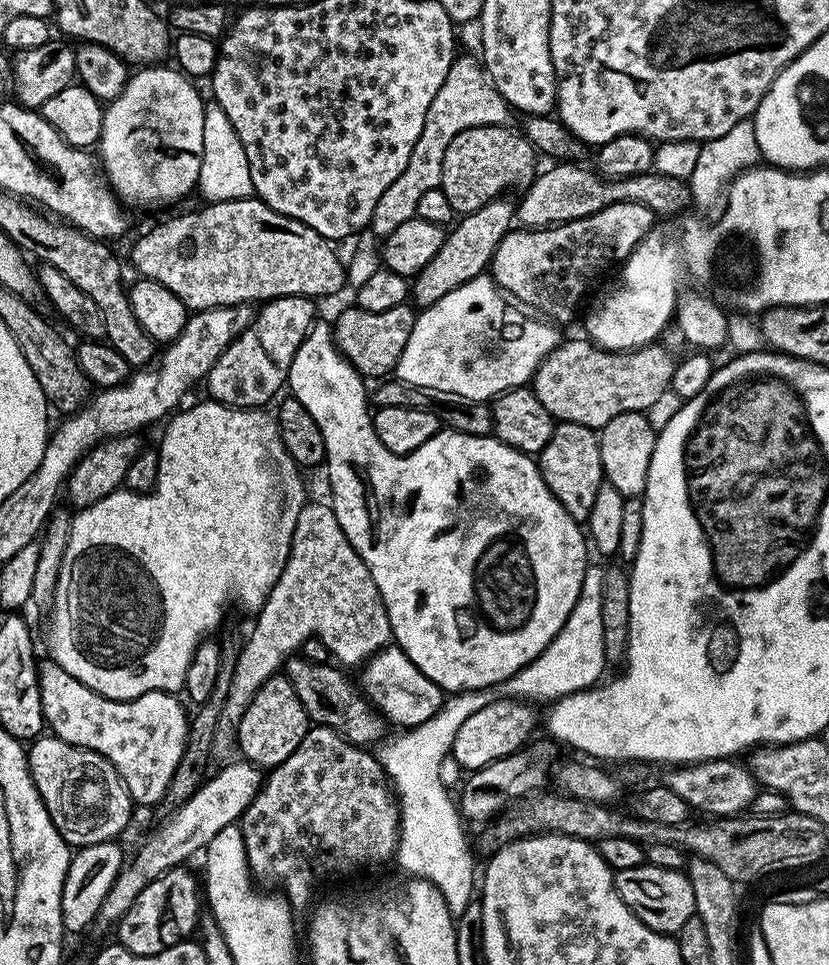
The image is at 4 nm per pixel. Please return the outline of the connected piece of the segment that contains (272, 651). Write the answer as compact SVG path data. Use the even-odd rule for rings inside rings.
M305 503L304 508L298 514L296 529L292 535L292 545L286 566L278 578L278 582L270 590L270 594L264 600L263 606L258 610L260 616L248 641L243 641L243 648L237 665L234 669L233 684L222 707L221 717L218 718L215 747L224 748L233 743L236 727L240 724L242 714L246 706L258 694L262 682L277 675L287 665L290 658L295 657L303 649L310 637L318 638L328 647L329 657L333 661L344 664L363 665L369 656L380 652L393 643L392 627L386 606L378 594L378 586L374 586L374 578L362 562L362 558L350 546L342 526L338 526L338 518L334 514L331 503L312 504Z

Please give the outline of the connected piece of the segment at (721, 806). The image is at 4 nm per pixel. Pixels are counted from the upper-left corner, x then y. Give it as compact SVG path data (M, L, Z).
M735 759L726 760L707 760L701 764L685 764L683 766L673 767L662 780L663 787L674 790L674 794L678 794L678 798L682 798L682 802L686 802L689 809L700 812L709 812L707 815L712 818L727 818L729 816L738 816L747 813L749 809L755 805L756 793L758 785L752 773L748 771L743 763L737 762Z

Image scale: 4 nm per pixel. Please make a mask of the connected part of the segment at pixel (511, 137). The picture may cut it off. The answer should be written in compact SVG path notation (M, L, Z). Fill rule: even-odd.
M498 124L467 128L458 134L458 138L454 138L454 142L450 142L450 146L446 146L440 189L450 201L453 213L478 210L486 206L486 202L503 197L507 188L523 190L536 179L536 149L524 134L511 132L510 129Z

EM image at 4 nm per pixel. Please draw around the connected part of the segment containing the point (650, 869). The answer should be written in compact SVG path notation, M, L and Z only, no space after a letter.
M647 862L634 866L634 870L622 870L615 873L616 889L630 906L630 910L650 930L665 934L675 934L686 926L690 917L696 915L694 904L694 892L684 872L674 870L662 870L658 866Z

